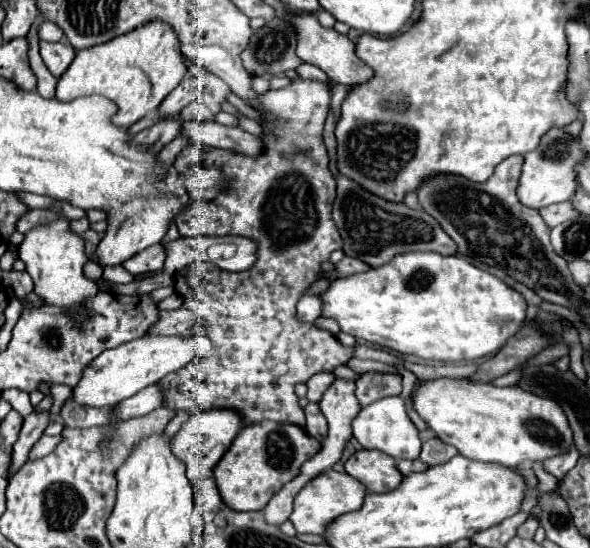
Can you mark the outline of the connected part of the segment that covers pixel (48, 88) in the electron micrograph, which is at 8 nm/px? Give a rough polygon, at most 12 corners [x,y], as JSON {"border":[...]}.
{"border":[[35,23],[31,26],[29,63],[37,76],[37,91],[55,98],[57,79],[44,65],[39,53]]}

